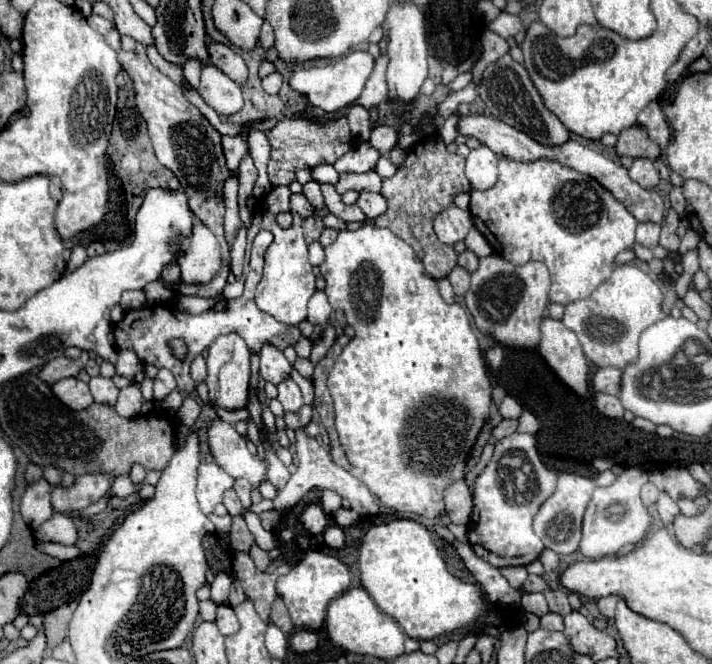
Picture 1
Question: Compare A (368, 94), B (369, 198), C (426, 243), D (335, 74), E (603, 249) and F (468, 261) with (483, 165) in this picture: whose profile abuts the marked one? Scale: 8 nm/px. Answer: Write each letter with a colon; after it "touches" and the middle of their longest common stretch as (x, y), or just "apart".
A: apart
B: apart
C: touches (465, 176)
D: apart
E: touches (497, 175)
F: apart

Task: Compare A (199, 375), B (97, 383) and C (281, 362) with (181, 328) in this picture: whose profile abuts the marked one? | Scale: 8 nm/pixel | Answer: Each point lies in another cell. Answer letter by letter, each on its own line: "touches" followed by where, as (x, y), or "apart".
A: touches (190, 366)
B: apart
C: touches (270, 345)

